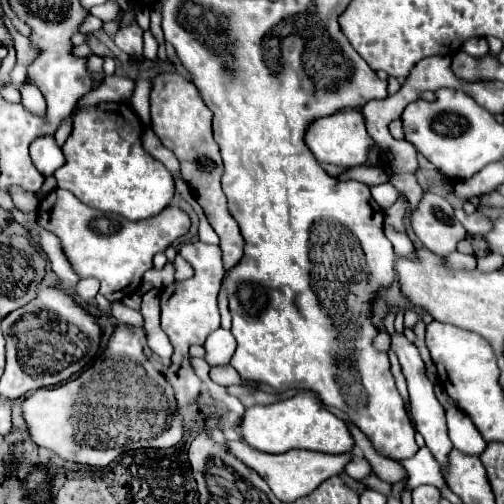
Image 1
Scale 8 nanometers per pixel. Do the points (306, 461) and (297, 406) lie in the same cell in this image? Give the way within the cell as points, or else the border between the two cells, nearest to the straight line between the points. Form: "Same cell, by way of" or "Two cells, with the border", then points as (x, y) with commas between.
Two cells, with the border (244, 440), (253, 448), (268, 452), (269, 454), (282, 454), (292, 449), (312, 450), (327, 454), (354, 452)

